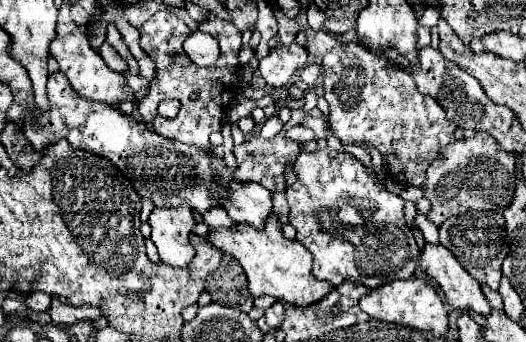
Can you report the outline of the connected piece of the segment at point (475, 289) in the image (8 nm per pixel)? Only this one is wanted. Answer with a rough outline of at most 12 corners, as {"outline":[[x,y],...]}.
{"outline":[[427,243],[421,269],[449,307],[489,315],[481,285],[449,249]]}

